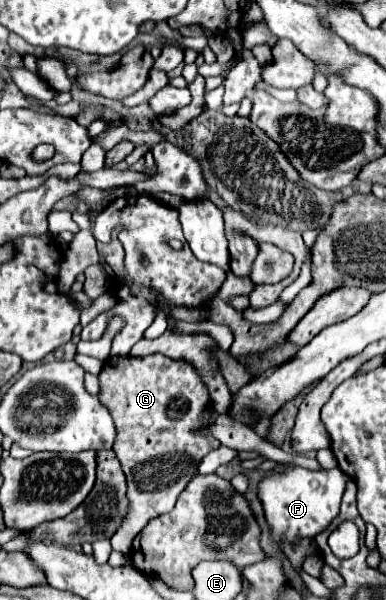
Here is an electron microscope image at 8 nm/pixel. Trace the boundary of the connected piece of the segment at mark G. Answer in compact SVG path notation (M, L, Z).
M153 353L147 357L109 357L99 373L99 385L99 401L109 409L115 423L117 437L113 451L117 453L117 459L127 473L127 493L131 503L129 513L125 515L125 523L111 537L111 545L115 551L129 553L137 533L149 523L149 519L173 509L183 487L195 477L203 457L209 451L217 449L221 443L211 433L201 433L205 429L201 417L207 409L213 407L213 401L209 397L209 387L201 381L201 373L197 373L197 369L193 369L193 365L189 365L187 361L171 359L161 353Z

